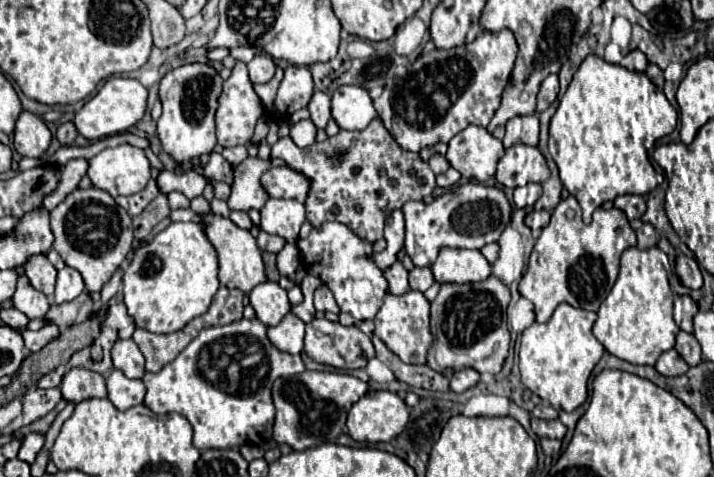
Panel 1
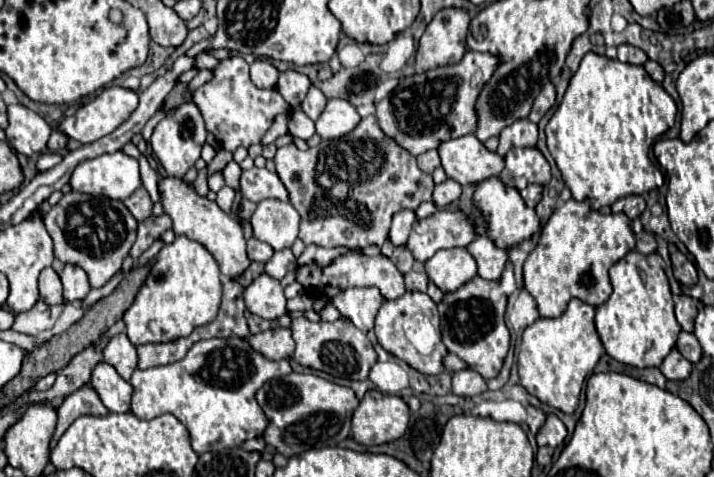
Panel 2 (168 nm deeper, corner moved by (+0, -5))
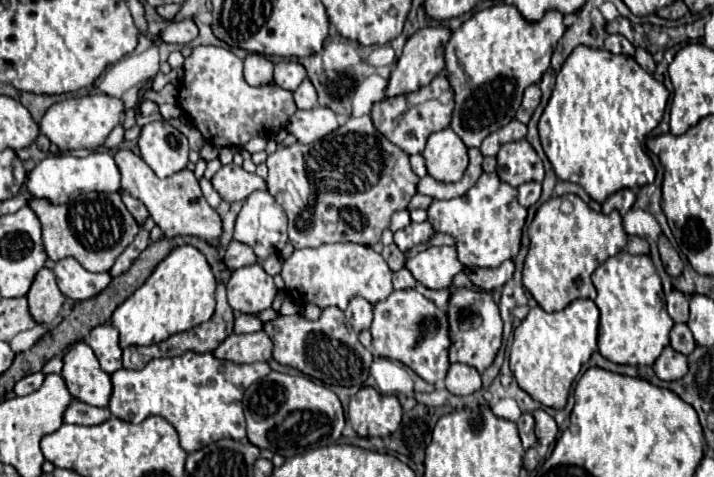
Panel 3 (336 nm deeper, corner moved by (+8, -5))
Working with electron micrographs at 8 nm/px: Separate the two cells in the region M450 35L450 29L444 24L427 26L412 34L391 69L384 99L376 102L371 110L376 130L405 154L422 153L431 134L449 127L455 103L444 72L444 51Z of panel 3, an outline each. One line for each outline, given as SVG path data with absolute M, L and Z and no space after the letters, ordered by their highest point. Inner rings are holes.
M444 24L427 26L427 28L422 28L412 34L403 47L402 56L397 58L395 66L391 69L384 99L416 92L422 86L430 84L440 73L443 73L445 71L444 51L450 35L450 29Z
M445 72L416 92L383 99L371 110L372 123L388 141L404 150L405 154L422 153L431 134L448 128L454 110L454 94Z

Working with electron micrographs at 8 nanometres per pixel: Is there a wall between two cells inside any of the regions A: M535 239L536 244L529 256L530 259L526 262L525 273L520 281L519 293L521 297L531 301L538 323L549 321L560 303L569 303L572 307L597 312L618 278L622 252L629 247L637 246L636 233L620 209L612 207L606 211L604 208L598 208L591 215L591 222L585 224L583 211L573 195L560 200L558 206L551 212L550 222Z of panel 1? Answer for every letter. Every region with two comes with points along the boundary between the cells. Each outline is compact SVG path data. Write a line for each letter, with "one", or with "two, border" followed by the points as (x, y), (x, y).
A: one

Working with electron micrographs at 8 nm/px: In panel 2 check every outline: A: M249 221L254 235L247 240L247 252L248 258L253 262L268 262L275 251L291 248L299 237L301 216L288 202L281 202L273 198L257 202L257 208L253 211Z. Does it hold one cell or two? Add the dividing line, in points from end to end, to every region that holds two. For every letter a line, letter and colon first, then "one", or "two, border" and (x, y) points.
A: two, border (252, 237), (265, 241), (274, 251)

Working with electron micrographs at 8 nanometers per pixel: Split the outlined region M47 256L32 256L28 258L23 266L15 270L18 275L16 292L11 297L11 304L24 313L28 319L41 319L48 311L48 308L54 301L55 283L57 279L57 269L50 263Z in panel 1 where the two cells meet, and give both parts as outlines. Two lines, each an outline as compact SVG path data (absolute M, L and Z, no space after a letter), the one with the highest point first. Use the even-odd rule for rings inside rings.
M32 256L25 262L25 276L36 291L44 293L46 298L54 301L57 269L47 256Z
M19 266L15 270L18 275L16 292L11 297L11 304L24 313L28 319L41 319L48 311L52 301L46 298L44 293L36 291L33 285L30 284L28 277L25 276L25 266Z

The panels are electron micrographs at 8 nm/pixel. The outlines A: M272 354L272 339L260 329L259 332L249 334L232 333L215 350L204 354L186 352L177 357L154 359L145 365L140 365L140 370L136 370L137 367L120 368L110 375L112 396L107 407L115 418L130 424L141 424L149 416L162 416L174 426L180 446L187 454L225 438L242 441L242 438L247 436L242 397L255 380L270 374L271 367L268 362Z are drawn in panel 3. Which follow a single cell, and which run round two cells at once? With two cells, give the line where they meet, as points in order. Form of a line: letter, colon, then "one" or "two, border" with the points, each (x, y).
A: two, border (213, 351), (216, 357), (235, 363), (252, 361), (265, 361), (267, 363)

